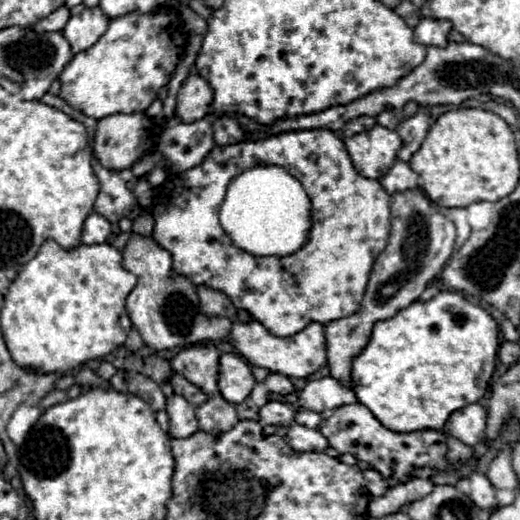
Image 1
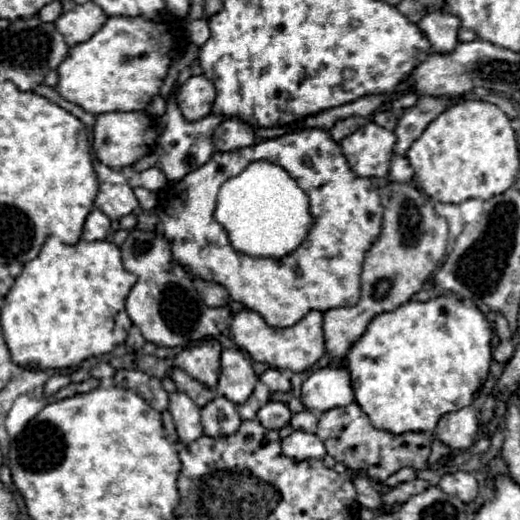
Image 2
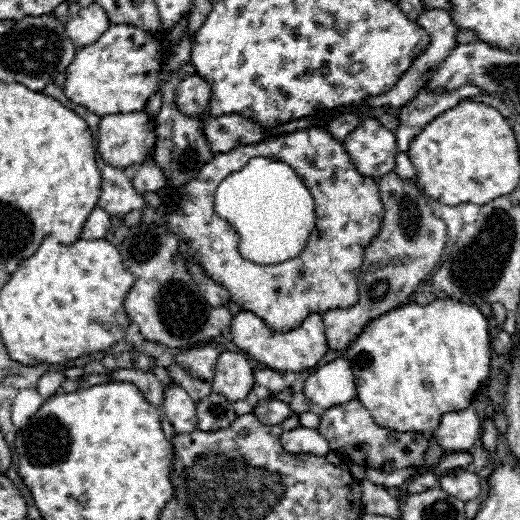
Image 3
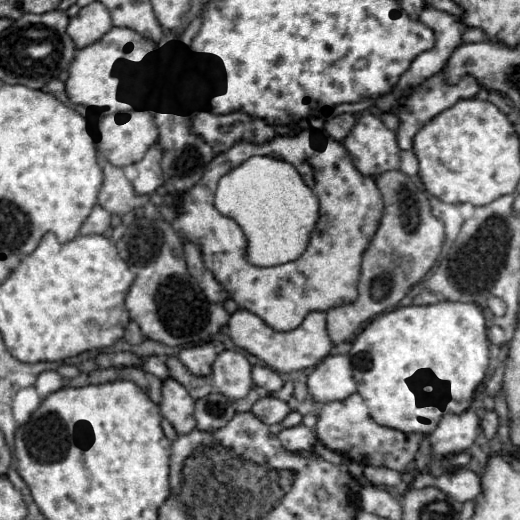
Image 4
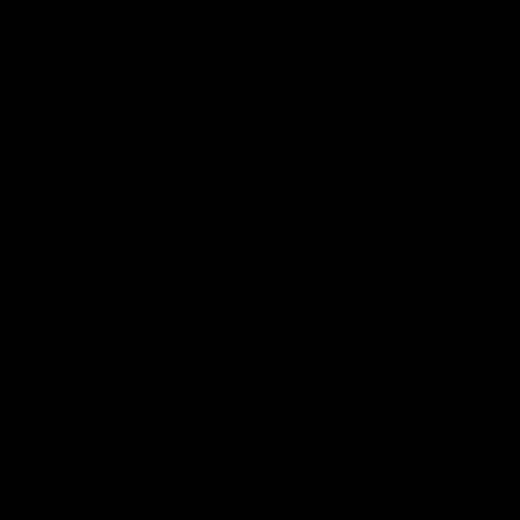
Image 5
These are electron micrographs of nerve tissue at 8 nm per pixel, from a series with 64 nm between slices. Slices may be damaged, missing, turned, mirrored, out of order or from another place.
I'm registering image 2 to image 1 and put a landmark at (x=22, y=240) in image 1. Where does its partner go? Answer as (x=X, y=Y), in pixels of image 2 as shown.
(x=24, y=240)

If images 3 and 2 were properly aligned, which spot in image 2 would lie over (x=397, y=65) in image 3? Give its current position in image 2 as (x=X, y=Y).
(x=398, y=65)

